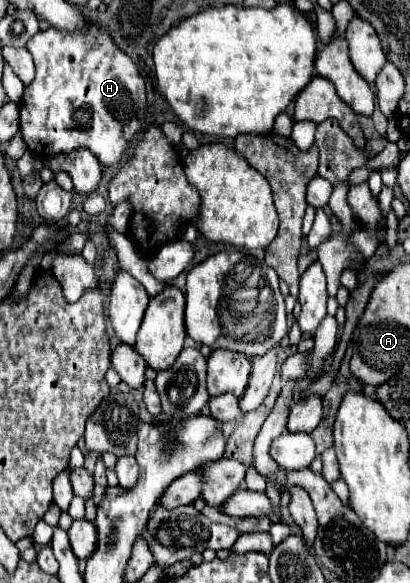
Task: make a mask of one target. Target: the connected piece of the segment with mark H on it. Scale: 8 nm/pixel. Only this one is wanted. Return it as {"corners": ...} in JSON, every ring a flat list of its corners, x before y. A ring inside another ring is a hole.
{"corners":[[91,22,85,30,65,32,49,26,37,32,25,46,35,62,37,74,25,88,21,106,21,136,35,156,69,154,79,146,89,148,103,166,119,164,125,160,125,150,131,148,131,138,145,126,145,82,135,68,133,60,115,44,111,30,99,22]]}

